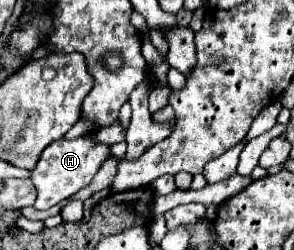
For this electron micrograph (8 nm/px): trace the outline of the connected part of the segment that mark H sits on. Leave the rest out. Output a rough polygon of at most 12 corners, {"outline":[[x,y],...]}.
{"outline":[[94,136],[56,140],[32,170],[34,208],[88,186],[108,146]]}

